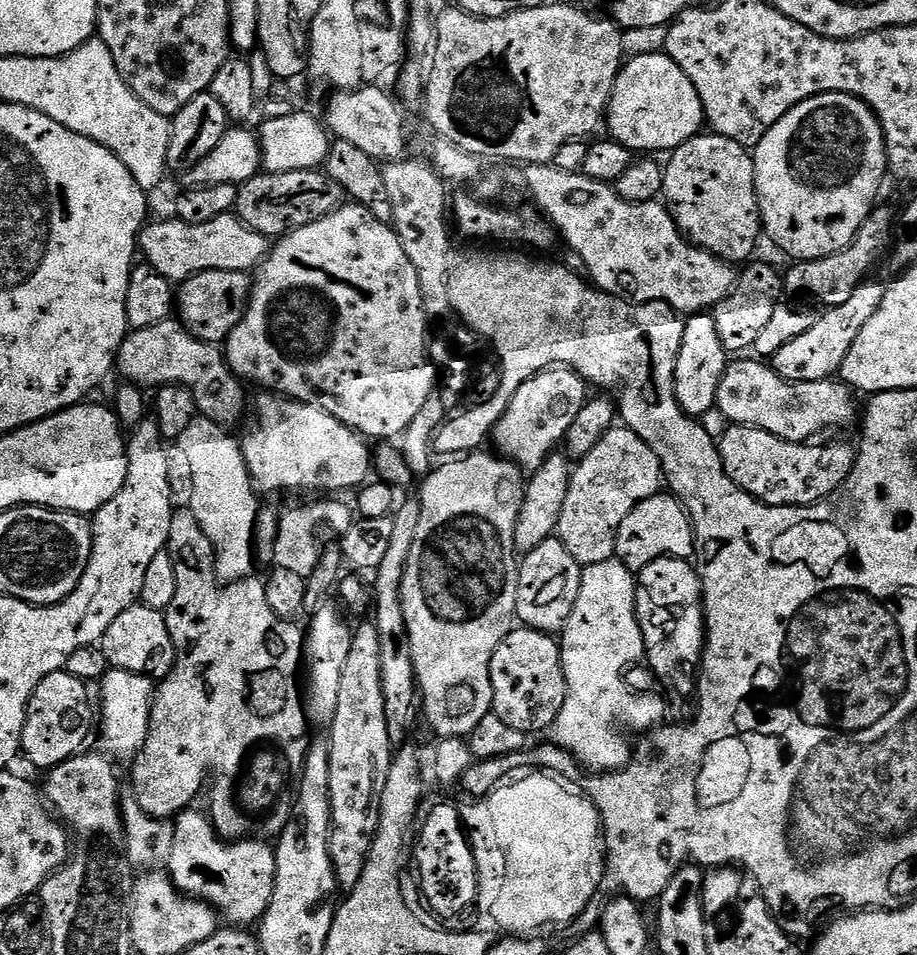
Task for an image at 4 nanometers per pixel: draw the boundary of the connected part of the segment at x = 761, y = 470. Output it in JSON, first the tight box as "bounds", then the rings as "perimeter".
{"bounds":[718,426,854,506],"perimeter":[[[743,426],[725,427],[723,436],[718,440],[720,449],[720,465],[726,474],[746,494],[750,494],[763,504],[773,506],[807,506],[819,504],[822,500],[831,497],[836,489],[850,474],[854,459],[853,449],[848,449],[844,444],[816,444],[820,442],[805,442],[795,444],[786,442],[782,438],[772,436],[761,428],[745,428]]]}

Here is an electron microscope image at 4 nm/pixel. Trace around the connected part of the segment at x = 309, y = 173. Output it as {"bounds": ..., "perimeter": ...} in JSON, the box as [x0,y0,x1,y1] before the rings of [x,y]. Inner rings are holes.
{"bounds":[234,170,345,238],"perimeter":[[[323,170],[261,171],[259,176],[239,185],[234,212],[258,234],[266,238],[279,238],[290,235],[302,226],[310,226],[310,222],[318,222],[318,218],[326,218],[345,200],[342,186],[338,186],[338,182],[334,182],[334,178],[330,178]]]}

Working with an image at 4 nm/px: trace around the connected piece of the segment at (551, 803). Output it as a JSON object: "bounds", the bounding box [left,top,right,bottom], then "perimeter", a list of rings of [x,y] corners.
{"bounds":[486,774,606,938],"perimeter":[[[524,774],[516,779],[493,788],[486,797],[486,803],[488,820],[504,851],[504,872],[509,880],[492,908],[492,916],[504,931],[501,933],[524,938],[529,934],[540,934],[536,932],[551,924],[568,924],[587,910],[588,903],[595,898],[596,891],[601,891],[604,883],[606,853],[602,843],[600,812],[587,796],[576,790],[571,792],[568,789],[571,787],[548,774]]]}

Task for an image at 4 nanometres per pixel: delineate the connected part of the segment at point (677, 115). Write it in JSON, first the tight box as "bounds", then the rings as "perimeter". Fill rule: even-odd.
{"bounds":[606,51,705,154],"perimeter":[[[663,51],[644,52],[633,60],[631,57],[621,68],[608,103],[606,129],[608,128],[607,135],[617,140],[622,147],[630,149],[634,154],[660,154],[656,152],[671,154],[688,140],[701,135],[705,124],[702,98],[698,98],[698,90],[694,90],[694,82],[690,82],[682,66],[678,66],[678,62],[674,62]]]}

